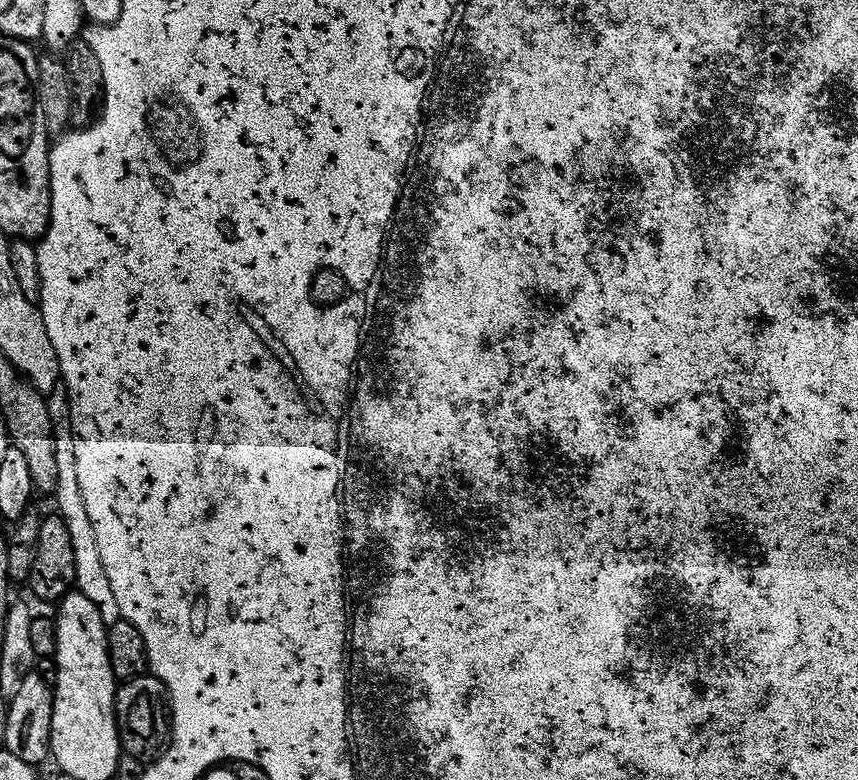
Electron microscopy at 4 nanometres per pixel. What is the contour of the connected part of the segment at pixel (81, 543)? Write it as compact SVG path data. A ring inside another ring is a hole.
M57 447L56 460L60 464L62 473L62 483L58 488L58 497L60 496L58 514L63 518L66 530L70 534L70 546L74 546L75 587L82 594L86 594L86 598L90 598L90 602L94 602L102 622L107 626L113 624L115 620L121 619L121 614L118 610L118 602L114 602L114 590L110 590L110 578L106 578L106 570L102 566L102 558L98 554L98 542L94 542L94 526L90 526L90 518L86 518L86 506L82 502L82 494L78 490L78 474L71 447Z

